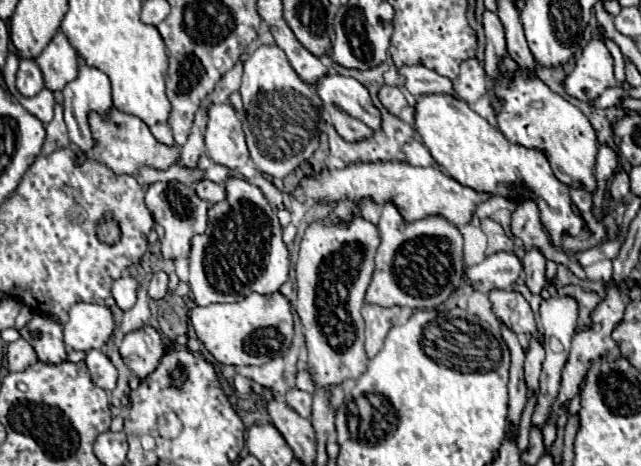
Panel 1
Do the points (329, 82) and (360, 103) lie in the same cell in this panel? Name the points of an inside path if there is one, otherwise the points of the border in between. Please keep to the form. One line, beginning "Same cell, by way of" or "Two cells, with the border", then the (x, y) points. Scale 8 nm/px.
Same cell, by way of (362, 98)

